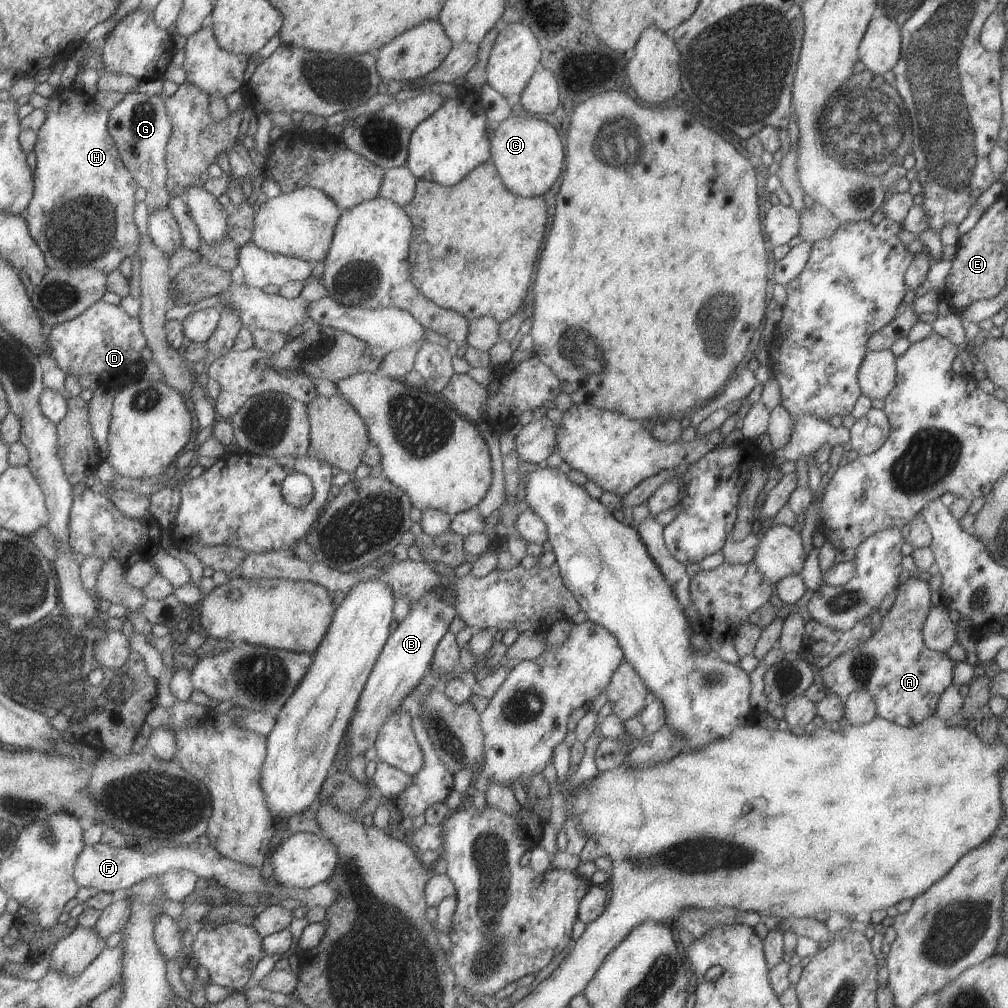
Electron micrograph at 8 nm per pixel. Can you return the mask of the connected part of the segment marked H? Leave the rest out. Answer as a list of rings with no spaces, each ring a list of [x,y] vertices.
[[[57,86],[51,96],[33,94],[31,100],[48,102],[52,106],[45,124],[37,131],[37,167],[34,170],[36,191],[25,217],[31,234],[46,254],[49,269],[96,268],[111,274],[129,256],[133,257],[142,244],[142,234],[135,222],[135,192],[140,187],[120,155],[110,133],[110,110],[101,107],[93,95],[73,86]]]

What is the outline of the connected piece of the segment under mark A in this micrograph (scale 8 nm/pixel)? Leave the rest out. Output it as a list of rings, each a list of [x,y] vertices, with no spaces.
[[[909,572],[907,580],[899,584],[896,591],[890,610],[880,618],[879,629],[854,649],[839,655],[825,668],[817,670],[816,677],[828,692],[835,693],[841,700],[850,692],[865,689],[874,700],[878,717],[902,727],[910,727],[934,714],[939,695],[952,684],[951,675],[955,663],[944,652],[929,650],[923,644],[922,624],[932,607],[932,591],[927,581],[916,578]]]

